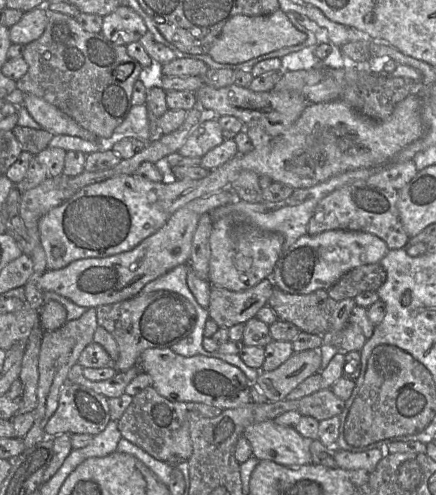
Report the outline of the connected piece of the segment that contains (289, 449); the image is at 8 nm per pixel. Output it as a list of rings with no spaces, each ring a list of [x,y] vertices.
[[[268,420],[249,425],[242,437],[248,440],[253,456],[259,460],[289,467],[313,463],[310,453],[312,439],[303,437],[293,427]]]

